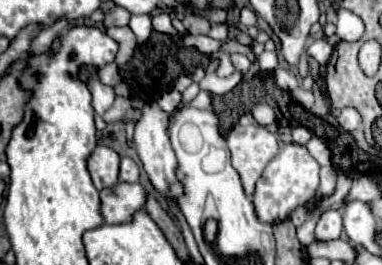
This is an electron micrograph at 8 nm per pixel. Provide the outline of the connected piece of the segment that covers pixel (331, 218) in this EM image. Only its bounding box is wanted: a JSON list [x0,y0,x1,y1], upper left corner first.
[315,211,343,241]

